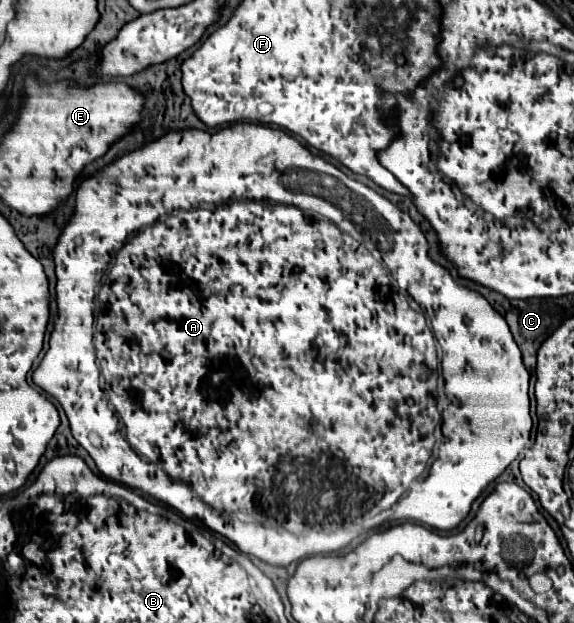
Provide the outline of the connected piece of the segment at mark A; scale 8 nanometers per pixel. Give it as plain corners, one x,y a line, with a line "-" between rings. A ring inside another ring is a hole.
233,123
233,125
227,125
227,127
221,127
221,129
219,129
219,131
217,131
217,133
207,133
207,131
201,131
201,129
179,129
179,131
169,131
169,133
165,133
165,135
163,135
163,137
159,137
159,139
153,139
153,141
147,141
147,143
143,143
143,145
141,145
141,147
139,147
139,149
135,149
135,151
131,151
131,153
127,153
127,155
123,155
123,157
119,157
119,159
115,159
115,161
113,161
113,163
109,163
109,165
105,165
105,167
103,167
103,171
97,171
97,173
93,173
93,175
91,175
91,177
89,177
89,179
85,179
85,181
83,181
83,183
81,183
81,185
79,185
79,189
77,189
77,195
75,195
75,209
73,209
73,215
71,215
71,219
69,219
69,221
67,221
67,225
65,225
65,229
63,229
63,231
61,231
61,235
59,235
59,239
57,239
57,245
55,245
55,249
53,249
53,259
55,259
55,273
57,273
57,287
55,287
55,293
57,293
57,317
55,317
55,323
53,323
53,333
51,333
51,339
49,339
49,351
47,351
47,353
45,353
45,357
43,357
43,361
41,361
41,363
39,363
39,367
37,367
37,369
35,369
35,371
33,371
33,383
35,383
35,385
39,385
39,387
41,387
41,389
43,389
43,391
45,391
45,393
49,393
49,395
51,395
51,397
55,397
55,399
57,399
57,401
59,401
59,405
61,405
61,407
63,407
63,409
65,409
65,415
67,415
67,419
69,419
69,425
71,425
71,433
73,433
73,437
75,437
75,439
77,439
77,443
79,443
79,445
81,445
81,447
83,447
83,449
85,449
85,451
87,451
87,453
89,453
89,455
91,455
91,459
93,459
93,461
95,461
95,465
97,465
97,469
99,469
99,473
101,473
101,475
103,475
103,477
107,477
107,479
111,479
111,481
117,481
117,483
123,483
123,485
127,485
127,487
131,487
131,489
137,489
137,491
141,491
141,493
147,493
147,495
149,495
149,497
153,497
153,499
155,499
155,501
159,501
159,503
167,503
167,505
169,505
169,507
173,507
173,509
175,509
175,511
179,511
179,513
183,513
183,515
185,515
185,517
187,517
187,519
199,519
199,521
201,521
201,523
203,523
203,525
207,525
207,527
209,527
209,529
211,529
211,531
215,531
215,533
219,533
219,535
223,535
223,537
227,537
227,539
229,539
229,541
231,541
231,543
235,543
235,545
237,545
237,549
239,549
239,551
241,551
241,553
247,553
247,555
253,555
253,557
257,557
257,559
261,559
261,561
265,561
265,563
269,563
269,565
277,565
277,567
289,567
289,565
291,565
291,563
295,563
295,561
299,561
299,559
305,559
305,557
329,557
329,555
330,555
330,553
337,553
337,551
341,551
341,549
345,549
345,547
347,547
347,545
349,545
349,543
351,543
351,539
357,539
357,537
359,537
359,535
361,535
361,533
363,533
363,531
369,531
369,529
373,529
373,527
377,527
377,525
381,525
381,523
383,523
383,521
373,521
373,519
375,519
375,517
377,517
377,515
379,515
379,513
383,513
383,511
385,511
385,507
393,507
393,503
397,503
397,501
399,501
399,499
401,499
401,497
405,497
405,495
407,495
407,491
409,491
409,487
413,487
413,481
417,481
417,477
419,477
419,475
421,475
421,473
423,473
423,471
425,471
425,467
427,467
427,463
429,463
429,459
431,459
431,457
433,457
433,447
435,447
435,437
433,437
433,431
435,431
435,427
437,427
437,423
439,423
439,421
441,421
441,415
443,415
443,425
441,425
441,431
443,431
443,441
441,441
441,443
439,443
439,453
437,453
437,459
435,459
435,461
433,461
433,467
431,467
431,473
429,473
429,475
427,475
427,479
425,479
425,481
421,481
421,483
419,483
419,491
411,491
411,493
409,493
409,495
407,495
407,497
405,497
405,499
401,499
401,501
399,501
399,503
397,503
397,505
395,505
395,513
393,513
393,515
391,515
391,517
389,517
389,519
387,519
387,521
393,521
393,519
395,519
395,521
409,521
409,519
411,519
411,521
415,521
415,523
423,523
423,525
429,525
429,527
433,527
433,529
439,529
439,531
451,531
451,529
455,529
455,527
459,527
459,525
461,525
461,521
463,521
463,519
465,519
465,517
467,517
467,515
469,515
469,511
471,511
471,505
473,505
473,503
475,503
475,499
477,499
477,497
479,497
479,495
481,495
481,493
483,493
483,491
485,491
485,489
487,489
487,487
489,487
489,483
493,483
493,481
495,481
495,479
497,479
497,477
499,477
499,475
501,475
501,473
503,473
503,471
505,471
505,469
507,469
507,467
509,467
509,465
511,465
511,463
513,463
513,461
515,461
515,459
517,459
517,455
519,455
519,453
521,453
521,451
523,451
523,447
525,447
525,445
527,445
527,443
529,443
529,435
531,435
531,415
529,415
529,395
527,395
527,387
529,387
529,371
527,371
527,369
525,369
525,365
523,365
523,359
521,359
521,351
519,351
519,347
517,347
517,343
515,343
515,341
513,341
513,335
511,335
511,331
509,331
509,325
507,325
507,323
505,323
505,319
503,319
503,317
501,317
501,315
499,315
499,313
497,313
497,311
495,311
495,309
493,309
493,307
491,307
491,303
489,303
489,301
487,301
487,299
485,299
485,297
481,297
481,295
479,295
479,293
475,293
475,291
471,291
471,289
465,289
465,287
461,287
461,285
459,285
459,283
457,283
457,279
453,279
453,275
451,275
451,273
449,273
449,271
447,271
447,269
445,269
445,267
441,267
441,265
437,265
437,263
435,263
435,261
433,261
433,259
431,259
431,257
429,257
429,255
427,255
427,253
425,253
425,251
429,251
429,243
427,243
427,239
425,239
425,235
423,235
423,231
421,231
421,229
419,229
419,225
415,225
415,223
413,223
413,221
411,221
411,217
409,217
409,215
407,215
407,213
403,213
403,211
399,211
399,209
397,209
397,207
395,207
395,205
393,205
393,203
391,203
391,201
389,201
389,199
385,199
385,197
383,197
383,195
379,195
379,193
377,193
377,191
373,191
373,189
371,189
371,187
367,187
367,185
363,185
363,183
359,183
359,181
351,181
351,179
349,179
349,175
345,175
345,177
343,177
343,179
347,179
347,181
343,181
343,179
341,179
341,175
345,175
345,173
343,173
343,171
341,171
341,169
337,169
337,167
335,167
335,165
333,165
333,163
329,163
329,161
325,161
325,159
321,159
321,156
319,156
319,155
315,155
315,154
313,154
313,153
312,153
312,152
311,152
311,151
309,151
309,149
307,149
307,147
303,147
303,145
301,145
301,143
299,143
299,141
295,141
295,139
293,139
293,137
289,137
289,135
287,135
287,133
285,133
285,131
281,131
281,129
279,129
279,127
265,127
265,125
257,125
257,123
-
111,259
113,259
113,265
111,265
111,267
109,267
109,271
107,271
107,277
105,277
105,279
101,279
101,275
103,275
103,269
105,269
105,267
107,267
107,265
109,265
109,261
111,261
-
435,339
437,339
437,341
439,341
439,345
441,345
441,349
443,349
443,363
441,363
441,369
443,369
443,377
445,377
445,391
447,391
447,405
445,405
445,407
443,407
443,411
441,411
441,413
439,413
439,409
437,409
437,367
439,367
439,361
437,361
437,345
435,345

